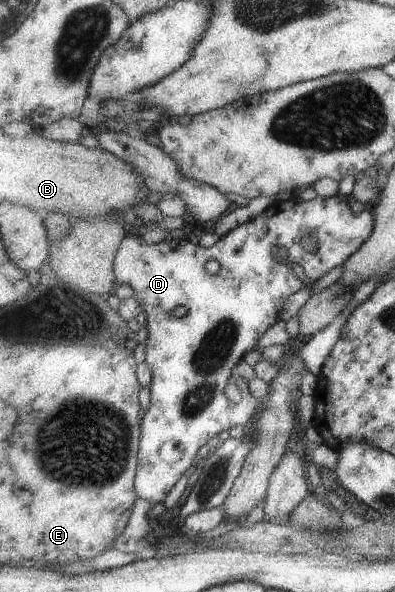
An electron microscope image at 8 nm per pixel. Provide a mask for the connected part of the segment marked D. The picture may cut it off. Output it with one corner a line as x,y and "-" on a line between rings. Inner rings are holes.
339,194
335,197
325,199
324,197
316,197
314,200
305,201
297,199
294,196
286,201
276,201
269,206
264,213
257,216
255,219
240,225
228,232
227,235
222,236
221,241
213,247
206,248
200,244
195,245
193,241
189,241
187,238
167,240
158,244
149,245
143,240
143,235
128,235
125,238
120,252
116,257
116,272
119,283
127,283
134,290
134,296
143,304
144,311
148,317
148,325
150,330
150,339
148,343
146,362
153,371
153,380
151,381
151,405
144,416
144,425
142,429
142,444
140,447
140,468
138,469
138,476
136,481
137,491
140,493
140,497
150,501
152,504
164,503
165,499
169,497
169,493
175,489
175,485
185,477
185,473
189,471
189,467
193,465
195,461
195,455
199,453
199,449
203,449
203,445
207,445
213,437
219,435
223,429
232,431
235,426
247,425
255,413
257,413
259,407
263,406
263,401
257,399
251,389
249,389
249,381
245,378
237,378
237,385
243,393
243,397
236,405
231,403
231,399
227,397
227,385
231,383
233,375
235,375
235,367
244,361
247,357
247,353
251,353
253,349
256,349
259,345
259,341
267,335
267,331
277,323
281,317
284,309
286,308
287,301
292,295
295,295
298,291
301,291
304,286
311,283
315,283
325,277
329,271
333,271
335,267
344,265
348,262
348,259
359,252
364,247
366,242
371,239
373,232
376,231
376,214
373,207
367,208
366,211
357,215
353,213
351,209
351,201
349,197
353,198
353,195
344,196
-
308,236
313,236
318,240
318,250
307,251
307,248
303,245
304,239
-
277,249
285,249
288,252
288,261
285,261
285,257
277,257
-
212,259
216,259
221,263
222,271
216,274
204,271
205,265
-
304,269
305,277
301,277
297,271

